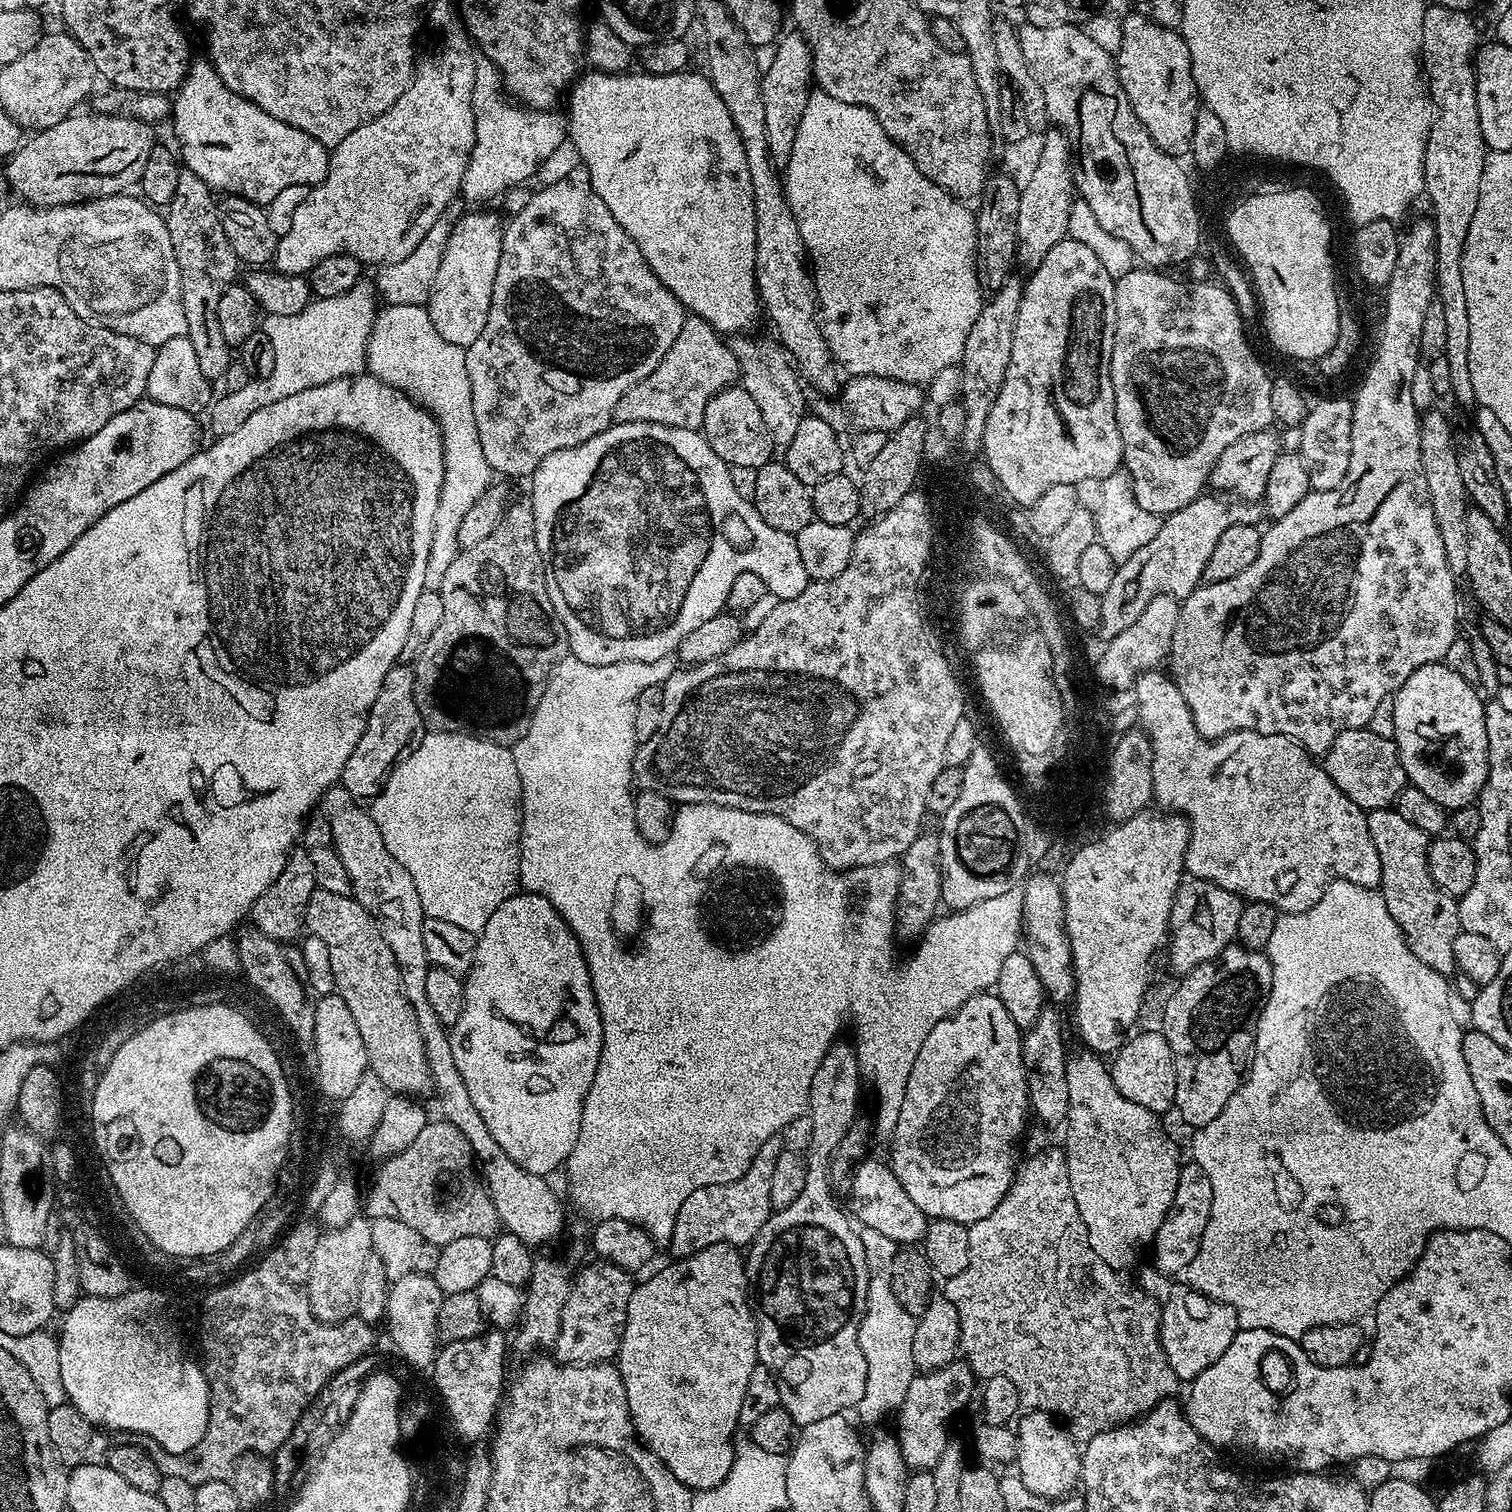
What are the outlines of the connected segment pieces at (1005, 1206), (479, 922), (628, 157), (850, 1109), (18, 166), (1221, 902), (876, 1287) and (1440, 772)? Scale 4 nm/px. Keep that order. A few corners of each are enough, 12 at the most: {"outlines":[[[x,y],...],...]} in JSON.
{"outlines":[[[1019,1165],[943,1285],[960,1352],[1087,1442],[1175,1397],[1158,1304]],[[429,731],[370,811],[425,917],[521,887],[511,747]],[[588,70],[567,139],[691,315],[761,315],[746,150],[693,70]],[[833,1043],[814,1070],[812,1148],[843,1145],[860,1102],[860,1061]],[[69,113],[9,157],[25,203],[135,187],[156,143],[130,114]],[[1208,880],[1181,883],[1168,964],[1183,978],[1236,940],[1245,901]],[[861,1227],[868,1285],[858,1316],[866,1394],[858,1413],[895,1413],[918,1374],[917,1317],[894,1298],[898,1245]],[[1427,664],[1391,697],[1408,784],[1445,810],[1488,773],[1485,701]]]}

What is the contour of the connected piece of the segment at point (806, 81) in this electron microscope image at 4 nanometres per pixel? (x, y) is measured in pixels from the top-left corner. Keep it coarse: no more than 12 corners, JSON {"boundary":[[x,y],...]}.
{"boundary":[[799,34],[775,41],[760,77],[772,163],[787,165],[814,84]]}

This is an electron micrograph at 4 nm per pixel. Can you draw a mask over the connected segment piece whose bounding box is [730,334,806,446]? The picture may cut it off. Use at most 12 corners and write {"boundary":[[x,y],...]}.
{"boundary":[[737,335],[739,383],[773,445],[806,414],[805,389],[775,339]]}

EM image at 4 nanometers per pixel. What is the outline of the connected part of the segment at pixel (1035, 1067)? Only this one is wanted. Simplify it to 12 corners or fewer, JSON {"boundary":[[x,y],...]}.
{"boundary":[[1051,1006],[1023,1033],[1031,1111],[1068,1119],[1064,1024]]}

